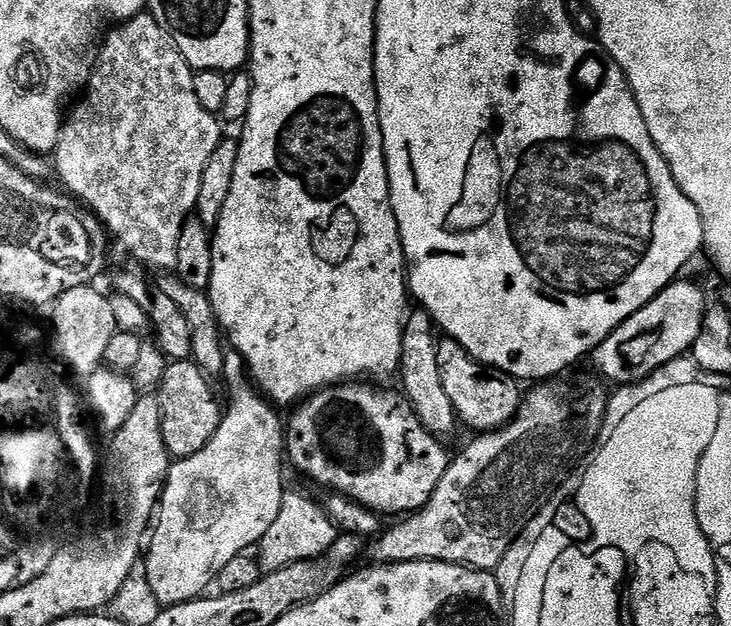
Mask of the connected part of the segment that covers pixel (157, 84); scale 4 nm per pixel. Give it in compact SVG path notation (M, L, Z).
M141 14L115 25L105 35L83 96L61 123L54 153L55 175L60 175L63 187L81 205L91 209L114 240L116 235L117 242L136 259L133 261L148 270L175 269L178 234L193 215L202 170L222 139L221 121L206 111L194 94L194 69L182 58L168 31L150 14Z

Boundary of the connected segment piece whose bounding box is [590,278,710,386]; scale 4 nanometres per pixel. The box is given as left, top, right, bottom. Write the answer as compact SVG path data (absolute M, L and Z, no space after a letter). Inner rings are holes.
M677 278L666 285L650 303L638 310L638 314L630 314L630 318L626 318L626 322L622 322L622 326L613 330L591 353L590 361L605 381L613 380L616 386L636 384L671 360L681 359L691 349L702 330L710 301L698 285L684 279Z

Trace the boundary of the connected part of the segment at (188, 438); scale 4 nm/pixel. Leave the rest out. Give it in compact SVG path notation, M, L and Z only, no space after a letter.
M191 359L171 361L158 389L162 410L162 438L172 458L198 454L214 438L220 425L222 404L212 393L213 381Z

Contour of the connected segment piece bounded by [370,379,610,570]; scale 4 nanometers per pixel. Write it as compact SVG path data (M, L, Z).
M599 379L567 388L560 382L540 382L532 393L520 401L515 418L503 428L477 435L460 453L451 457L442 482L429 498L427 506L415 514L397 519L393 528L385 527L375 537L370 552L376 555L376 564L401 564L415 560L437 560L462 564L465 568L496 570L511 544L560 487L562 481L587 457L597 443L596 435L604 428L610 392Z

